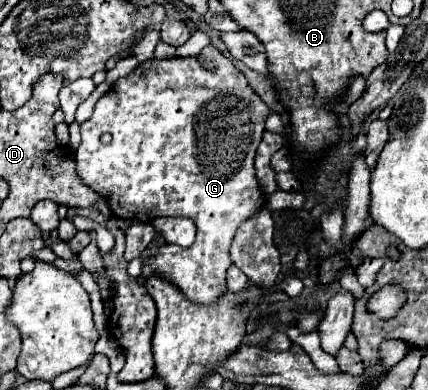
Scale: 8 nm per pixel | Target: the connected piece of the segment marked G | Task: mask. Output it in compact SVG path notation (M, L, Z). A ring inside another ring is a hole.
M206 45L200 55L212 59L216 69L204 69L198 57L148 59L130 75L118 79L110 91L100 97L92 117L80 125L82 143L76 149L76 173L84 185L108 201L112 213L120 219L146 223L160 215L190 217L198 227L194 245L182 249L178 245L165 244L160 247L160 253L150 259L146 259L144 253L142 275L162 275L178 285L190 301L208 305L218 301L218 297L226 291L226 269L232 265L228 249L236 233L236 225L246 221L264 205L264 195L254 173L254 155L270 109L252 91L246 77L234 67L234 63L216 47ZM104 133L112 135L112 141L106 145L100 141Z

